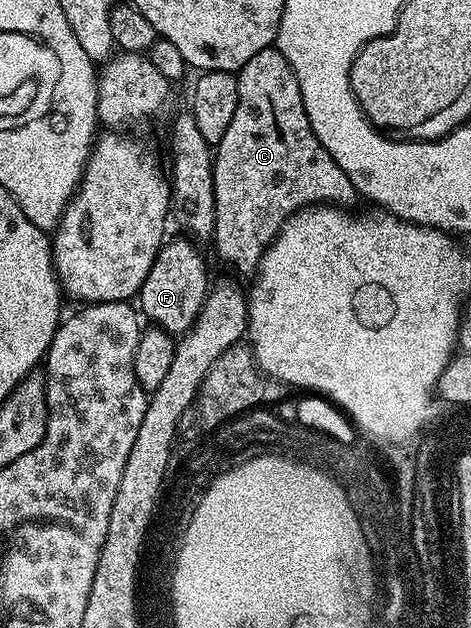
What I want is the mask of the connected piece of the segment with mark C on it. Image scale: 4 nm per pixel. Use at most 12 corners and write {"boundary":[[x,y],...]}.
{"boundary":[[275,46],[240,67],[212,239],[252,277],[291,215],[352,205]]}

